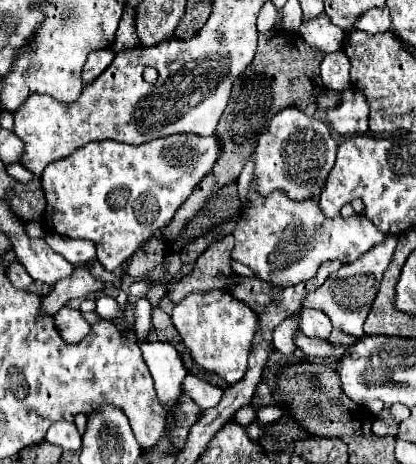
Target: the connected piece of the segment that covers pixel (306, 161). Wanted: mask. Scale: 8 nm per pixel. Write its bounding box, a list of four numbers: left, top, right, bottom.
[251,106,337,202]

